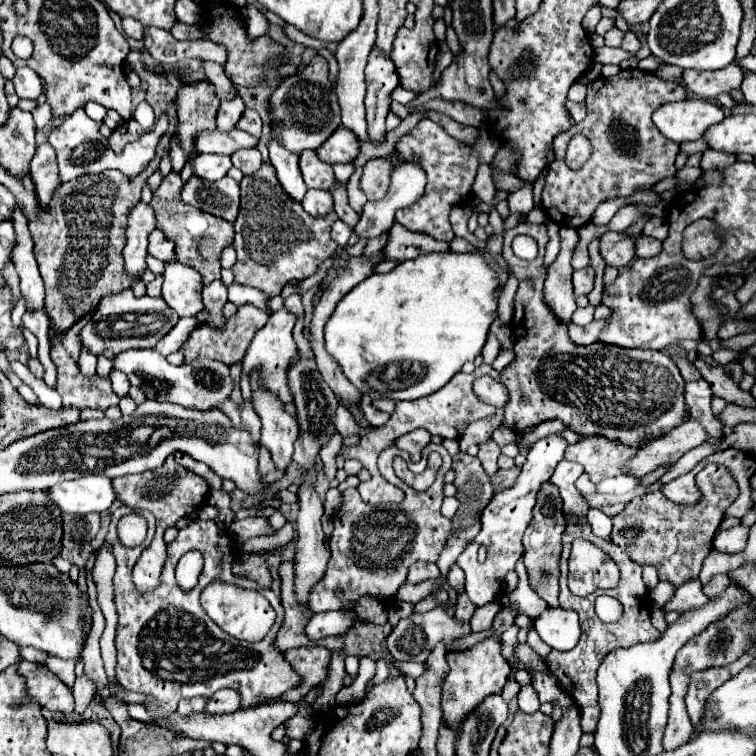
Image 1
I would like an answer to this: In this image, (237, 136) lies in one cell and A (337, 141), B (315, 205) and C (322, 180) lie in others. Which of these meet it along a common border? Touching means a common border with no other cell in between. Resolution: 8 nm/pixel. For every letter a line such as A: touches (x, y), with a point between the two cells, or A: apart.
A: apart
B: apart
C: apart

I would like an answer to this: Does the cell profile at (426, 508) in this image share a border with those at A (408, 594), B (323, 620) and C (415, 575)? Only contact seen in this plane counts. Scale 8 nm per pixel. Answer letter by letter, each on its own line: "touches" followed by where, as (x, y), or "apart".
A: touches (399, 589)
B: touches (328, 610)
C: touches (416, 562)

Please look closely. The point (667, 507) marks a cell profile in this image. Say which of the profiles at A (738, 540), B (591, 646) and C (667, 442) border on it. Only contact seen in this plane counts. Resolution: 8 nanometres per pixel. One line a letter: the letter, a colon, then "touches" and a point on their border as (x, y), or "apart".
A: touches (713, 539)
B: touches (625, 553)
C: apart

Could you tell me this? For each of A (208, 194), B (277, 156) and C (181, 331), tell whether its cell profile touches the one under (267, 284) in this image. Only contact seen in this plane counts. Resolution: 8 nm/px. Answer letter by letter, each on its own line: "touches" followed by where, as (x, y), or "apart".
A: touches (239, 203)
B: touches (281, 185)
C: apart

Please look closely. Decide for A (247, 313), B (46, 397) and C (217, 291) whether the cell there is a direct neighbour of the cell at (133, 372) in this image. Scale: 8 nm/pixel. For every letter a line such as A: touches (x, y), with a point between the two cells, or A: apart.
A: touches (209, 358)
B: apart
C: apart

